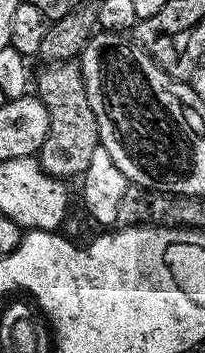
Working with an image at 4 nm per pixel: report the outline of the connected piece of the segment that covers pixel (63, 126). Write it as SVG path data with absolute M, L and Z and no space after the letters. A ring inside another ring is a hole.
M77 61L46 64L43 70L36 74L36 97L42 101L44 108L48 108L48 136L44 140L40 151L40 161L43 170L47 170L53 178L63 180L77 179L86 173L88 164L92 164L92 152L100 145L97 137L96 116L92 116L92 104L88 104L88 92L84 88L82 67Z

